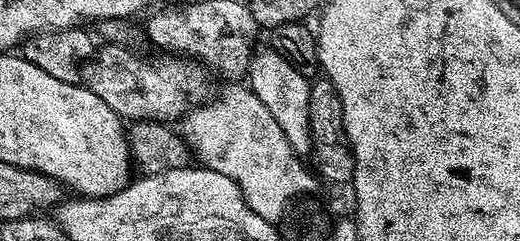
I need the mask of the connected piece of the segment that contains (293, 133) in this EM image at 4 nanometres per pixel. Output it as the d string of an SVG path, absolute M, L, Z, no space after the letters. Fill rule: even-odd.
M269 45L255 49L250 55L248 69L248 88L272 112L272 120L280 124L280 132L288 136L288 144L294 147L294 153L306 156L311 153L312 143L310 141L310 88L311 79L303 74L299 67L293 66L284 56L270 49Z

